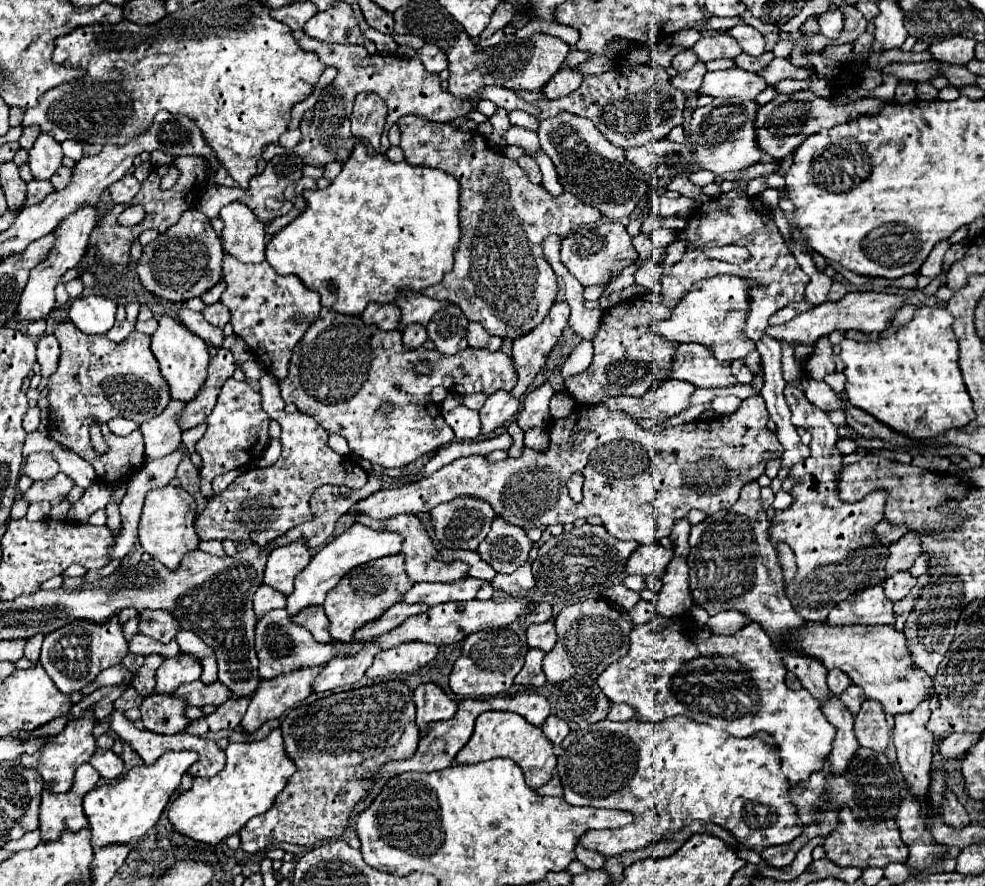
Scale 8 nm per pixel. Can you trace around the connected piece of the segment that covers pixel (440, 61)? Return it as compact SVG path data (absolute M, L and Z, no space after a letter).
M426 44L422 50L416 52L416 58L420 58L422 64L434 74L440 74L448 68L448 58L436 44Z

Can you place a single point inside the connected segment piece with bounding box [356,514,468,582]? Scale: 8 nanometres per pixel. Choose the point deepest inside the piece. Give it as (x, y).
(421, 564)

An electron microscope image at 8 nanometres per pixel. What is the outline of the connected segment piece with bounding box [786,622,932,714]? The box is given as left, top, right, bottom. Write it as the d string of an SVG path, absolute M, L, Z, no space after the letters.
M810 622L790 634L786 638L786 646L820 660L826 670L842 670L856 686L864 688L866 698L878 700L888 714L914 710L914 706L918 706L922 698L926 698L926 694L930 694L932 690L932 678L914 668L910 656L906 654L906 636L902 632L896 632L892 626L830 626L826 622Z

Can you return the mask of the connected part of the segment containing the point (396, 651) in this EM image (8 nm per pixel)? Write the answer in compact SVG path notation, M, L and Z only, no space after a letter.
M408 642L402 646L396 646L392 650L378 652L374 658L374 664L366 670L368 678L384 678L386 674L408 674L430 660L434 660L438 654L438 646L422 644L422 642Z

